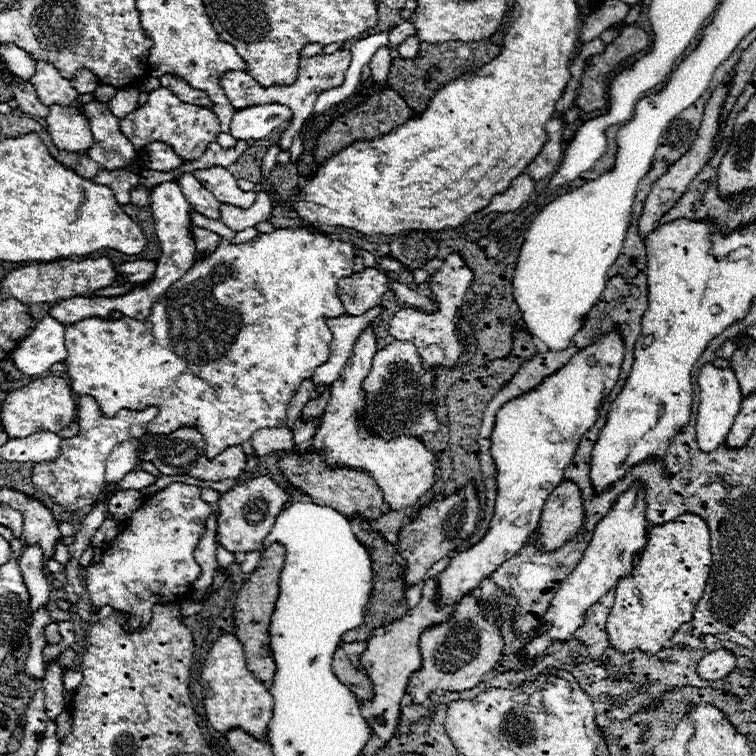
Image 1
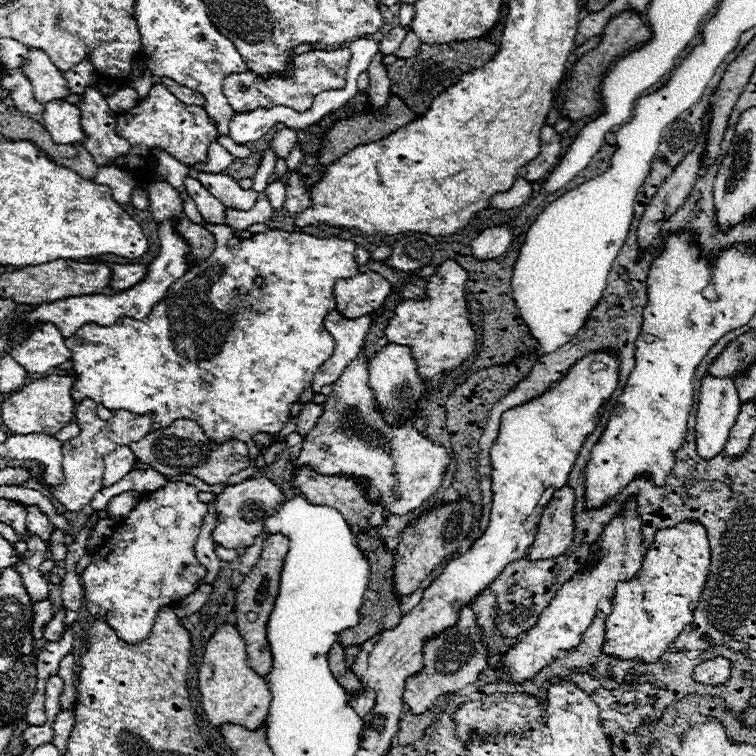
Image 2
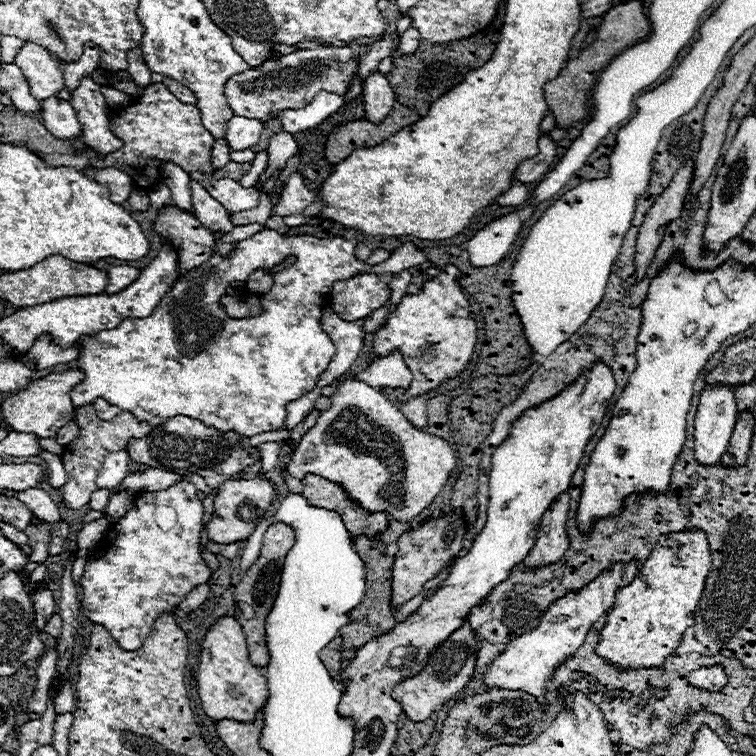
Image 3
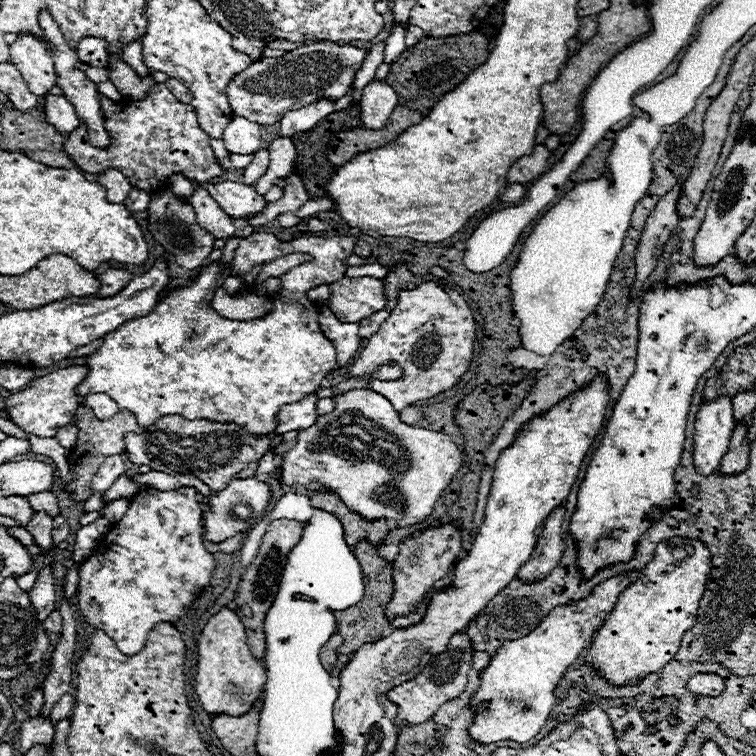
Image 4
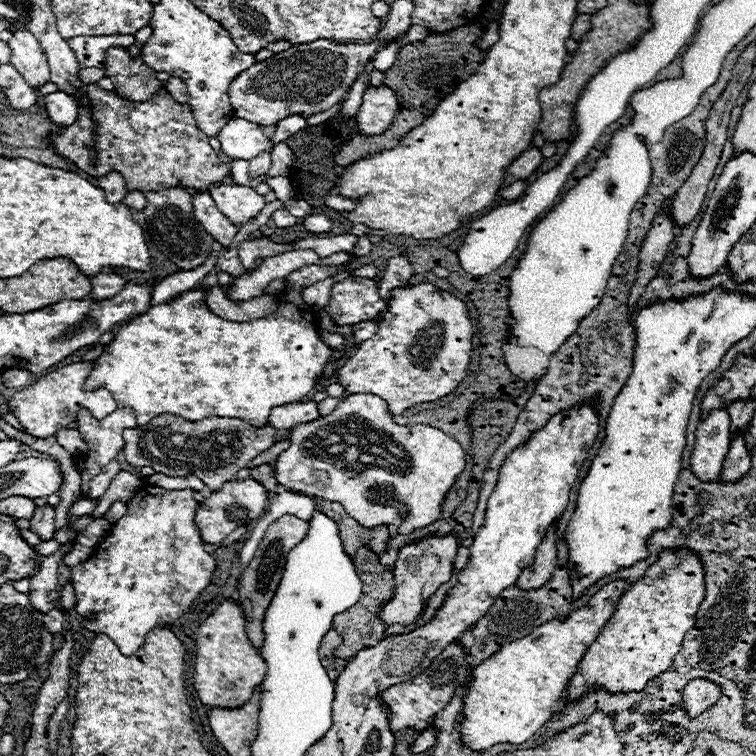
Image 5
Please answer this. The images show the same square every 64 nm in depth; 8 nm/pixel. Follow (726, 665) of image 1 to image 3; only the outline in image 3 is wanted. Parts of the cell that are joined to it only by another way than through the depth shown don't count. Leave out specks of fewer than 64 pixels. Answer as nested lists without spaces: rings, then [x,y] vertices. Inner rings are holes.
[[[710,666],[710,668],[700,668],[694,670],[690,676],[690,686],[700,688],[700,690],[708,690],[708,692],[718,692],[726,686],[728,676],[724,674],[722,666]]]

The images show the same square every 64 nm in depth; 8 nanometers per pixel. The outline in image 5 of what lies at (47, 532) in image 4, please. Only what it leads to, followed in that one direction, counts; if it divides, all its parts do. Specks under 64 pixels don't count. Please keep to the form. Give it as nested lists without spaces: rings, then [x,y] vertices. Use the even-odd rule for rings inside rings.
[[[38,506],[34,512],[34,518],[30,520],[32,532],[36,532],[42,540],[50,540],[52,532],[56,530],[54,526],[54,508],[52,506]]]

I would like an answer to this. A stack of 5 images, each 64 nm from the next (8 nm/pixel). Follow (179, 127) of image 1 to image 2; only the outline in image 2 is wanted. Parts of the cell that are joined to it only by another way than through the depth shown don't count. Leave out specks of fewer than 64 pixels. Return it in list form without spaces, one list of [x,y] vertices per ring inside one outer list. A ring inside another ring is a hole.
[[[154,84],[150,88],[150,94],[144,100],[138,100],[138,104],[116,116],[116,130],[130,142],[130,152],[126,156],[120,156],[112,162],[112,166],[122,168],[130,172],[138,182],[148,182],[152,178],[152,172],[148,168],[148,156],[154,148],[168,152],[172,158],[186,166],[204,164],[208,160],[208,146],[218,138],[214,122],[206,116],[202,106],[188,106],[182,104],[172,92],[168,92],[162,84]]]

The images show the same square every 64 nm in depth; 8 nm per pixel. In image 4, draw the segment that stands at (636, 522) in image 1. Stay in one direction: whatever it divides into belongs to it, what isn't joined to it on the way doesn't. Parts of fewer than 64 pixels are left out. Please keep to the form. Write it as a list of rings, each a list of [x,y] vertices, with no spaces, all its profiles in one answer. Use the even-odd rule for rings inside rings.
[[[628,574],[604,580],[588,598],[572,606],[554,608],[534,632],[498,648],[490,658],[490,664],[480,672],[480,686],[470,700],[470,708],[476,712],[474,722],[468,726],[470,738],[478,744],[492,744],[500,740],[514,740],[522,744],[536,736],[556,704],[554,690],[560,678],[588,648],[606,616],[614,610],[618,594],[630,584],[632,578]]]

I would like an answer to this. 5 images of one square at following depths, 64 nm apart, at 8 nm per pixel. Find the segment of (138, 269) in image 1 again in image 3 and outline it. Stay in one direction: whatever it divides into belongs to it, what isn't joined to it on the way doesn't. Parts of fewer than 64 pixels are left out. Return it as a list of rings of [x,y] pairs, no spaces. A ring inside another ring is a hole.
[[[110,266],[108,268],[108,284],[106,284],[104,294],[116,294],[116,292],[124,290],[138,278],[138,274],[140,274],[140,270],[136,270],[132,266]]]

